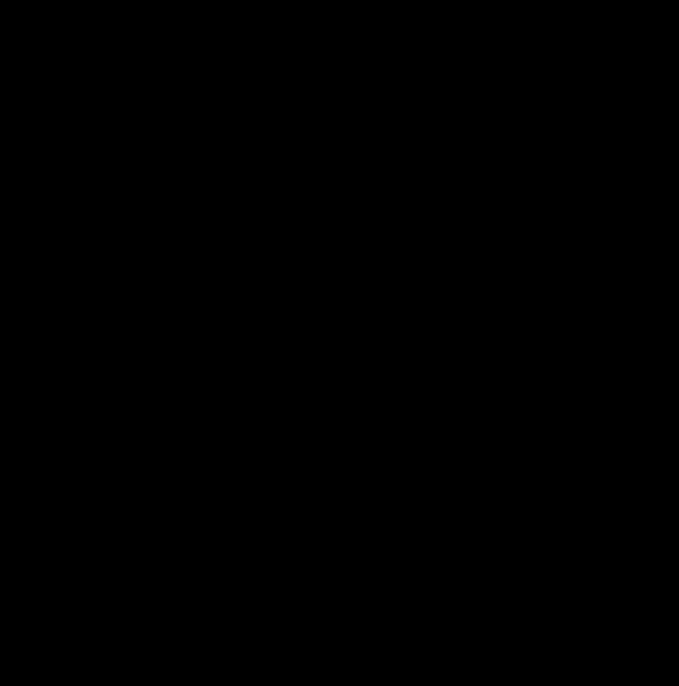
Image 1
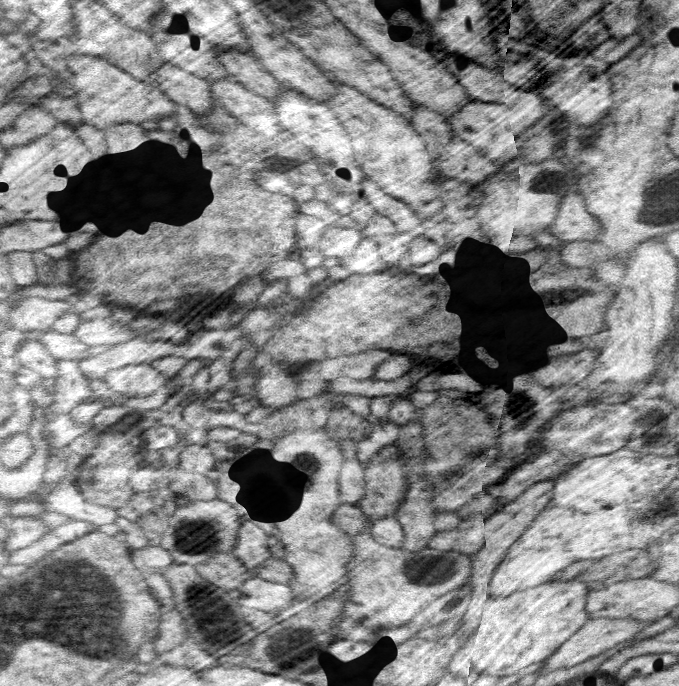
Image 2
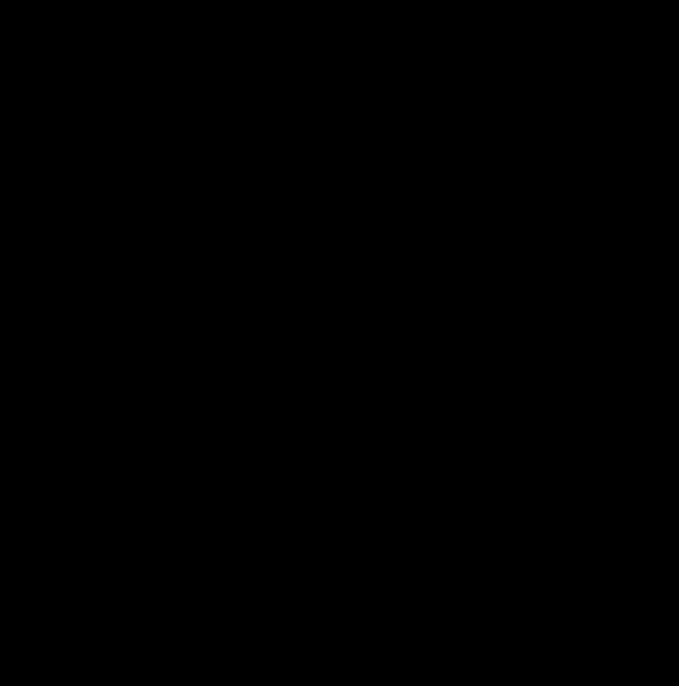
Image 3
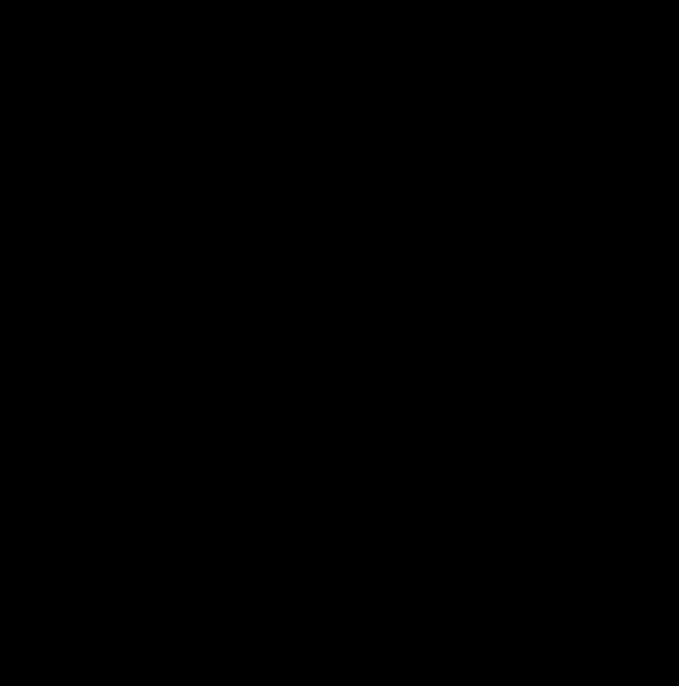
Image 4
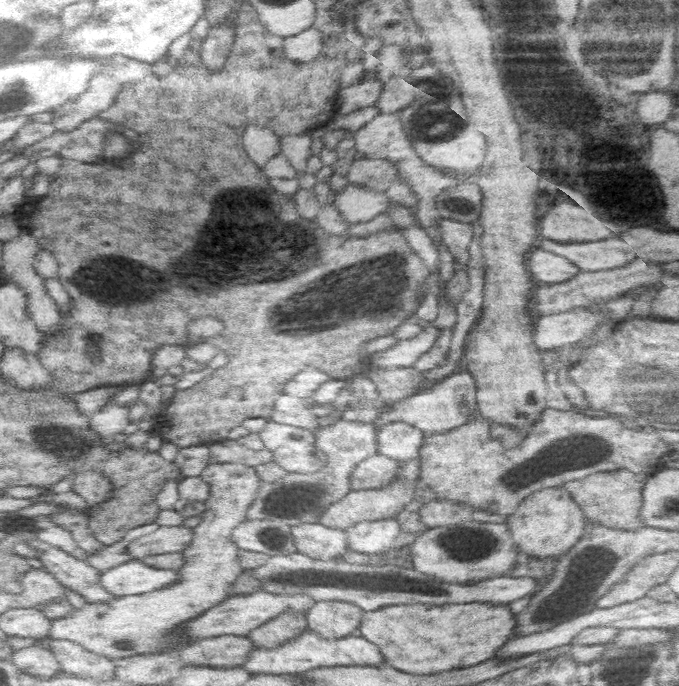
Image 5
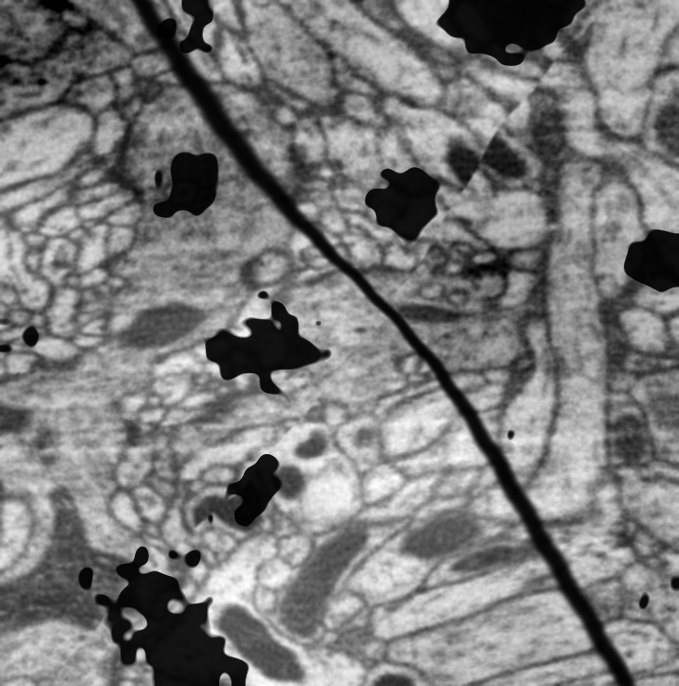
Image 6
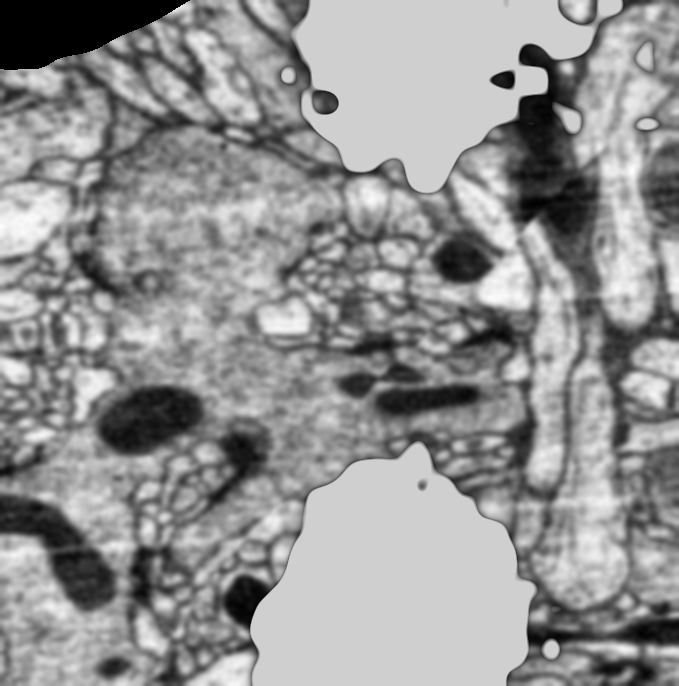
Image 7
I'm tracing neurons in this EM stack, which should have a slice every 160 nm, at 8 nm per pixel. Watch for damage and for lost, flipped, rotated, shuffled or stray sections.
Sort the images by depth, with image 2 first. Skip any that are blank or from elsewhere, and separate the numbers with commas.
2, 6, 7, 5

